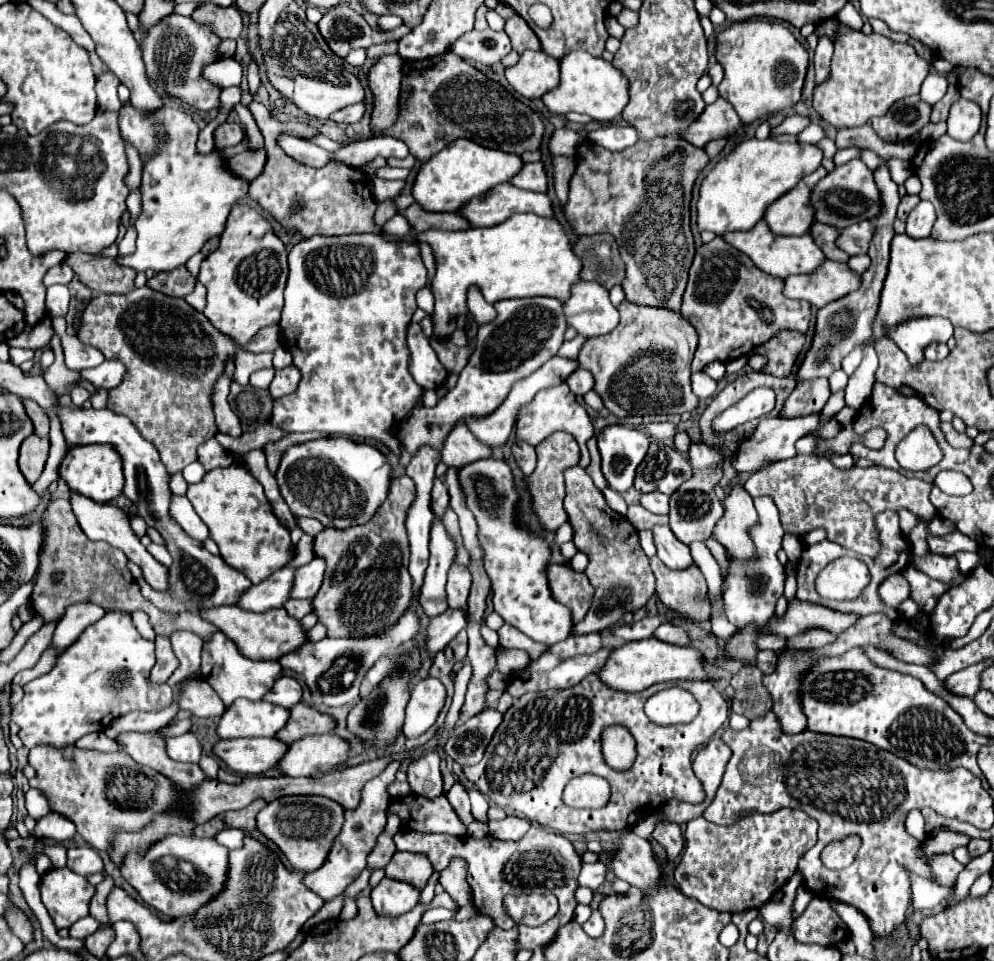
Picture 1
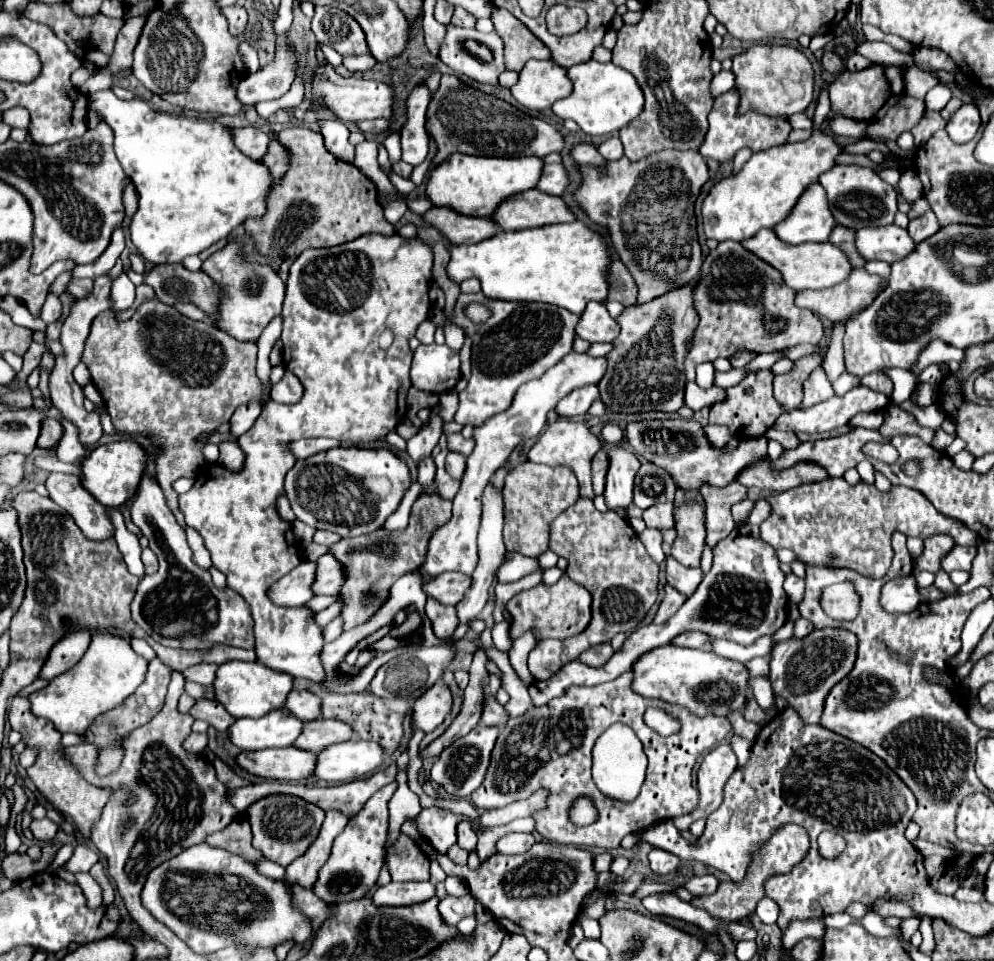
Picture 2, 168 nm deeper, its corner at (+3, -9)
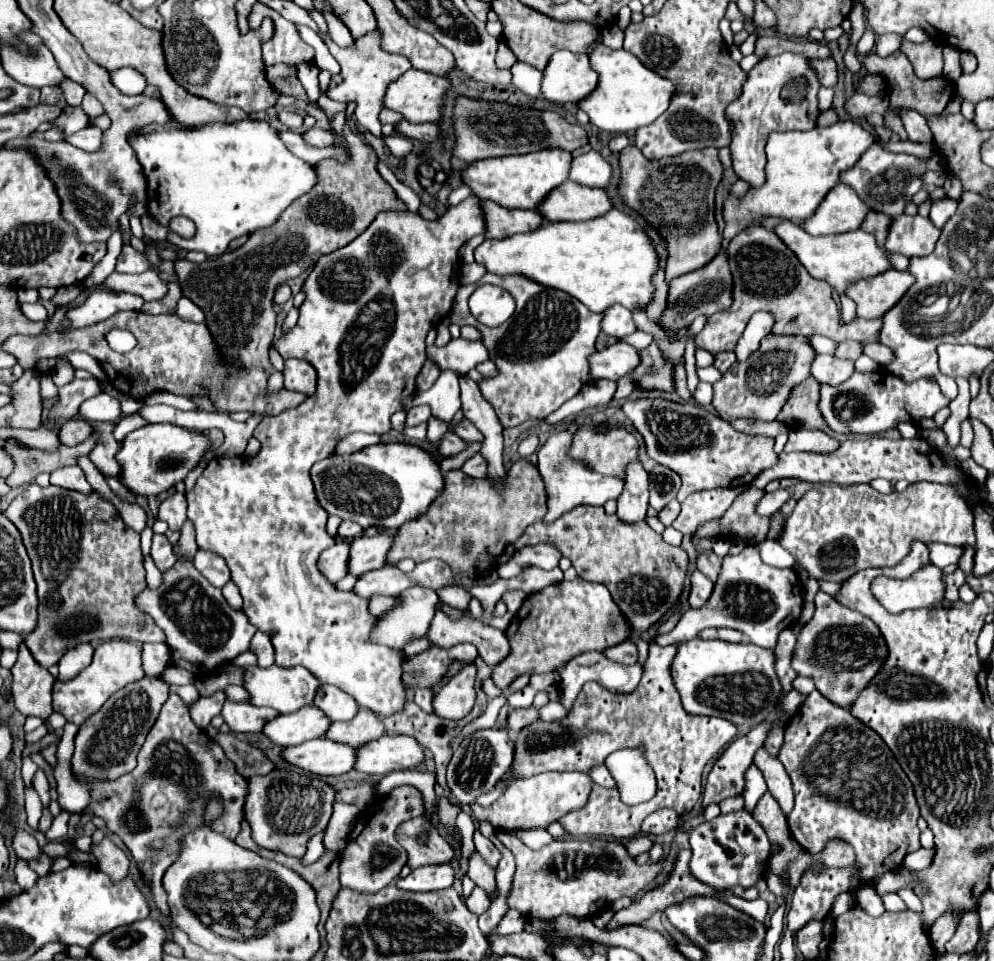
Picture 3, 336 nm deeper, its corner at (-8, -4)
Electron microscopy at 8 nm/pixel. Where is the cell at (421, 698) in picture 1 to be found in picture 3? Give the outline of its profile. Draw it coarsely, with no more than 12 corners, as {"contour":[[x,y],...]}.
{"contour":[[476,667],[456,673],[434,695],[434,715],[462,719],[474,707]]}

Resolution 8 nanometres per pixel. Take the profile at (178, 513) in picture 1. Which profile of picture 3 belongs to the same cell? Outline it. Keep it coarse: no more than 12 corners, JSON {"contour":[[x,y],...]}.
{"contour":[[198,549],[194,565],[220,589],[230,581],[226,561],[218,553]]}

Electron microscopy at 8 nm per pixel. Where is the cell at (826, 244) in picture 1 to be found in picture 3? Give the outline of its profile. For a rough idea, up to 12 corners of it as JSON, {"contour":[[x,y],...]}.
{"contour":[[868,213],[862,231],[876,237],[878,247],[884,247],[890,217],[884,213]]}

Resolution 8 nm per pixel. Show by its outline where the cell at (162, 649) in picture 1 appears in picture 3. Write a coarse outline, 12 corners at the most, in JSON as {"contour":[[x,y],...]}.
{"contour":[[144,677],[116,691],[76,735],[72,769],[118,779],[168,699]]}

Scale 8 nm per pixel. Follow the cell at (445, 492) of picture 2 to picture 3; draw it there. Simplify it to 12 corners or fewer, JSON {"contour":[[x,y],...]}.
{"contour":[[480,453],[470,457],[460,471],[472,479],[486,477],[486,461]]}

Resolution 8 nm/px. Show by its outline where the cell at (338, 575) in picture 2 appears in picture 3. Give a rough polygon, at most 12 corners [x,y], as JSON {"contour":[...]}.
{"contour":[[392,531],[350,541],[348,573],[356,579],[386,563]]}

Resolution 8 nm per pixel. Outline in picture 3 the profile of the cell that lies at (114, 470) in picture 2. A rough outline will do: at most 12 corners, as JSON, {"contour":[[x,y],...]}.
{"contour":[[136,429],[116,461],[120,483],[150,497],[184,481],[208,453],[202,433]]}

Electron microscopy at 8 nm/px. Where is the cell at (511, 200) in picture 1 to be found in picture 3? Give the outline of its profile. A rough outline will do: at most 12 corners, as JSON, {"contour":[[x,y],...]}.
{"contour":[[566,181],[544,197],[538,213],[554,221],[604,215],[604,189]]}

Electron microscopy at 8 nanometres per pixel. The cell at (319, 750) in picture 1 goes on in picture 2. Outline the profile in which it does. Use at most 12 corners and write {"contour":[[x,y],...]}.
{"contour":[[349,740],[319,752],[315,776],[353,782],[383,762],[377,742]]}

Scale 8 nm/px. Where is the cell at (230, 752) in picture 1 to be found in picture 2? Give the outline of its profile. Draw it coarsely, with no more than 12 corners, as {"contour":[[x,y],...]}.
{"contour":[[289,748],[241,752],[239,766],[275,780],[309,780],[317,754]]}

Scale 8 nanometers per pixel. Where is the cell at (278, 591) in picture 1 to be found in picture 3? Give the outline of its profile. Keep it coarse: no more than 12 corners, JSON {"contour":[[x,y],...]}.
{"contour":[[348,543],[322,551],[318,571],[332,585],[346,575]]}

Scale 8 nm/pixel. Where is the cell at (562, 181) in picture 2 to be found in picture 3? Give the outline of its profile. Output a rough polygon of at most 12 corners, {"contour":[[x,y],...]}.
{"contour":[[590,151],[572,159],[568,179],[606,187],[608,161]]}

